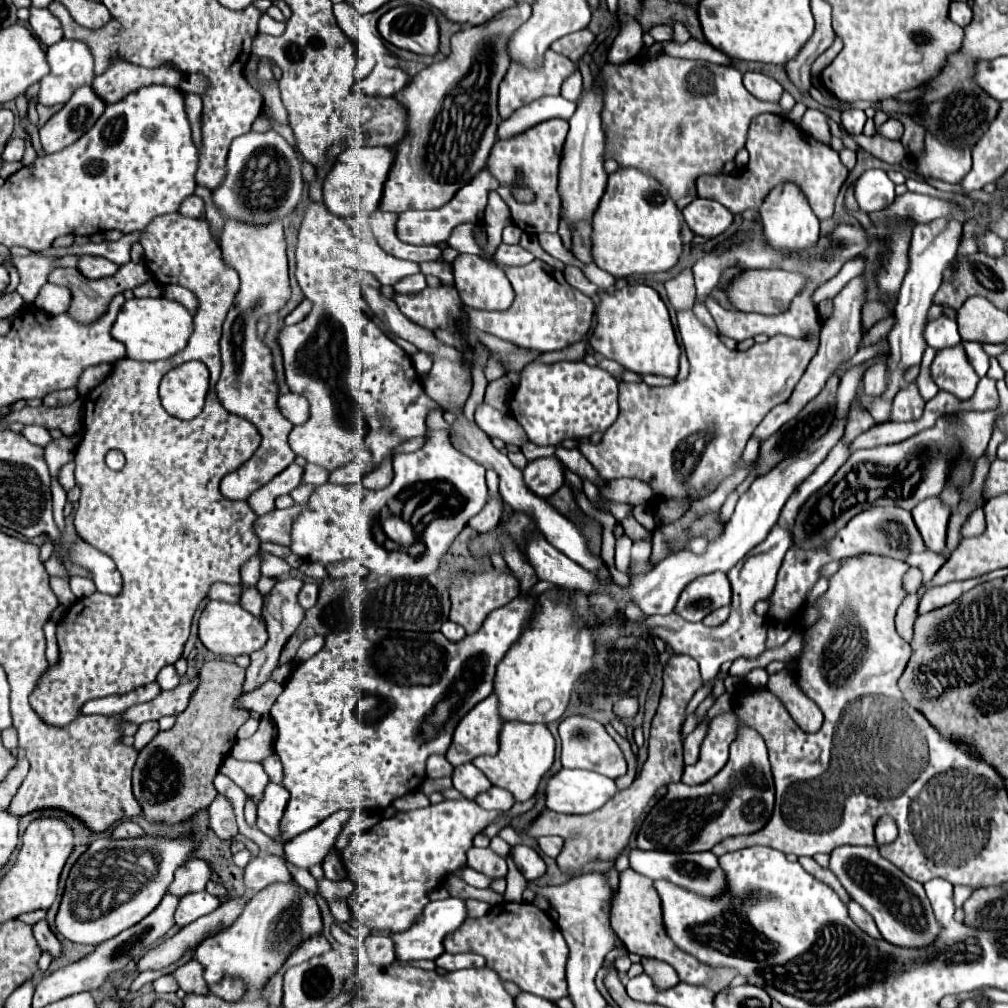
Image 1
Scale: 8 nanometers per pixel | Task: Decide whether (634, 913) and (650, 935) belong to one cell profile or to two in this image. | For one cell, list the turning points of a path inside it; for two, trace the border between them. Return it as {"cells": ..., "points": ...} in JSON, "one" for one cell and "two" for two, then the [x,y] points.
{"cells":"one","points":[[648,934]]}

